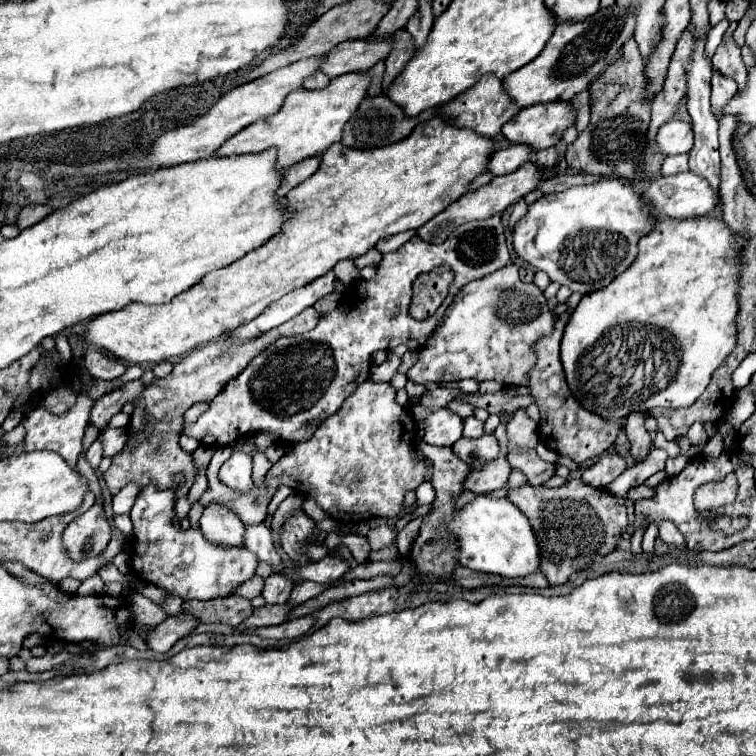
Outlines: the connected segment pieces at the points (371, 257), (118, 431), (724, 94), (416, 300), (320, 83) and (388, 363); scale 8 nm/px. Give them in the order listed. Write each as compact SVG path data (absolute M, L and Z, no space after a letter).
M371 248L365 256L355 258L355 266L375 266L377 262L381 262L381 252L377 248Z
M105 428L101 442L103 442L103 456L115 456L125 448L127 430L125 428Z
M713 72L711 78L711 110L717 118L721 118L721 108L725 106L725 102L729 102L733 98L733 94L737 92L737 82L729 76L723 76L719 72Z
M445 266L437 268L437 272L421 274L413 284L413 302L409 310L411 316L417 320L429 318L429 314L433 314L445 300L449 280L453 280L453 274Z
M315 72L313 76L309 76L305 82L303 82L303 88L307 90L313 90L313 88L325 88L329 84L329 76L325 76L323 72Z
M387 352L387 360L385 360L379 368L375 368L375 370L371 372L371 380L373 380L373 382L389 382L391 376L397 372L399 364L401 364L401 358L395 356L393 352Z

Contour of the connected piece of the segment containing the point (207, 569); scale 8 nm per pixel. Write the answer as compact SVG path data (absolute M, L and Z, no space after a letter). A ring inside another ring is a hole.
M147 486L137 496L135 506L129 514L133 520L133 526L135 526L135 544L131 556L131 567L137 578L139 576L141 580L157 584L165 592L177 594L183 600L213 600L219 596L227 596L239 584L253 578L255 568L259 566L253 552L249 552L247 548L217 548L201 536L201 530L195 530L195 528L183 530L179 520L173 514L173 508L175 508L175 490L172 488L157 490L155 486Z

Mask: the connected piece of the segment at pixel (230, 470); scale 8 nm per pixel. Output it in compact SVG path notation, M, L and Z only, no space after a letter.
M233 452L231 458L221 466L219 480L229 486L231 490L237 490L241 494L249 492L253 488L251 480L251 456L245 452Z

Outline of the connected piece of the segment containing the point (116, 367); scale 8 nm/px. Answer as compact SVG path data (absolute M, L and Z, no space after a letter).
M89 350L87 354L87 370L95 378L117 378L125 372L125 364L105 356L101 350Z

